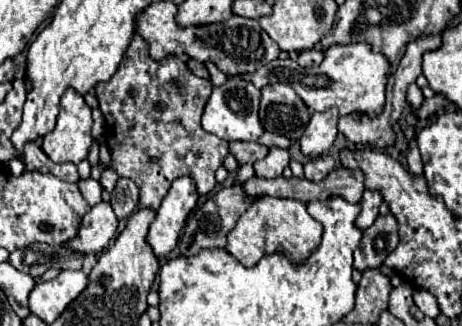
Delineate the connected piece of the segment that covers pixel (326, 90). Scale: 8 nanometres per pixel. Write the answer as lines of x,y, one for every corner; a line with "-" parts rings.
369,43
331,45
323,49
323,53
325,59
319,67
301,69
293,59
275,59
273,63
259,67
255,73
245,73
243,77
251,79
257,89
273,83
289,83
311,111
327,111
337,107
341,115
363,113
369,119
375,119
385,107
385,89
391,77
389,59
383,53
375,53

